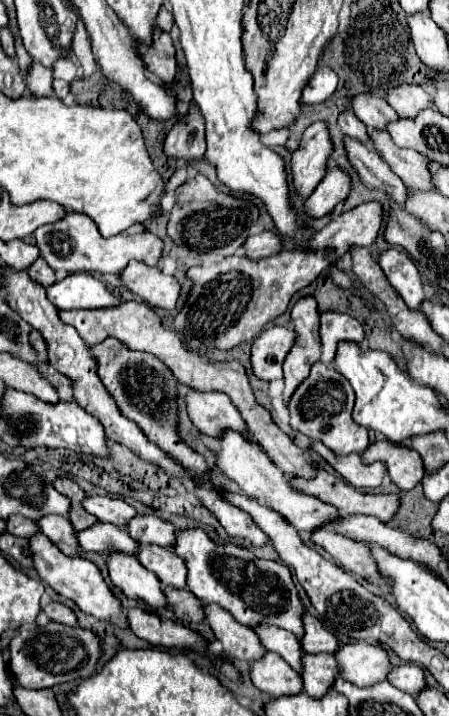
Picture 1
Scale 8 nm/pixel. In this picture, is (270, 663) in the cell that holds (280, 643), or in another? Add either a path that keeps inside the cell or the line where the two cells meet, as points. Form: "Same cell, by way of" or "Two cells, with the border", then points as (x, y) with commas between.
Two cells, with the border (265, 650), (269, 650), (273, 653), (279, 654), (282, 658), (284, 658), (286, 662), (288, 662), (288, 664), (297, 673), (300, 673)

